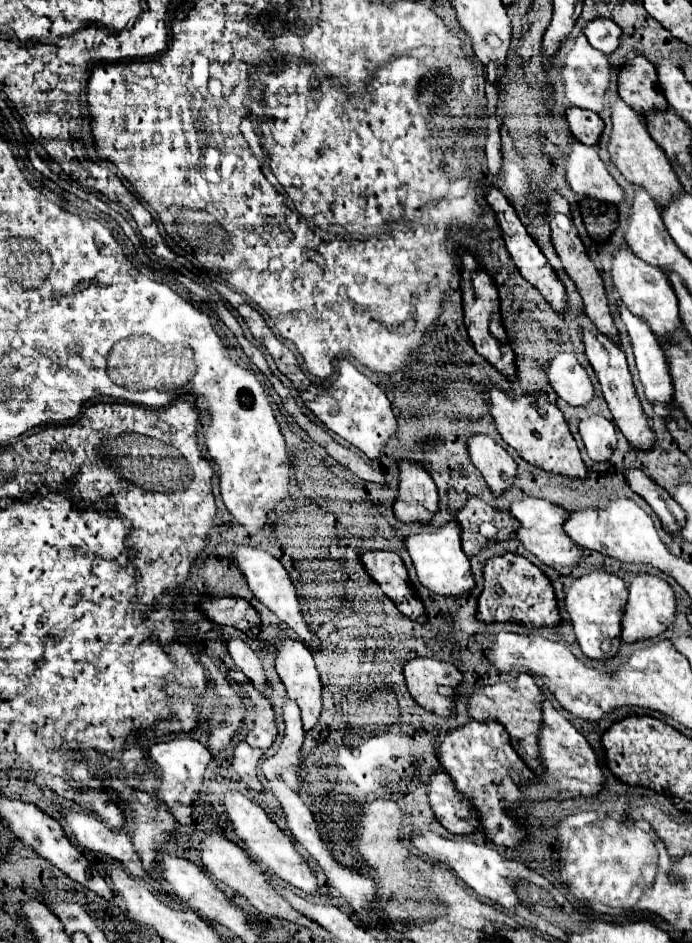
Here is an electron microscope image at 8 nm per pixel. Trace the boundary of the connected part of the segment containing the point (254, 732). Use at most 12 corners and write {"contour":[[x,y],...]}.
{"contour":[[236,670],[228,676],[248,694],[246,742],[270,748],[278,730],[270,700]]}

